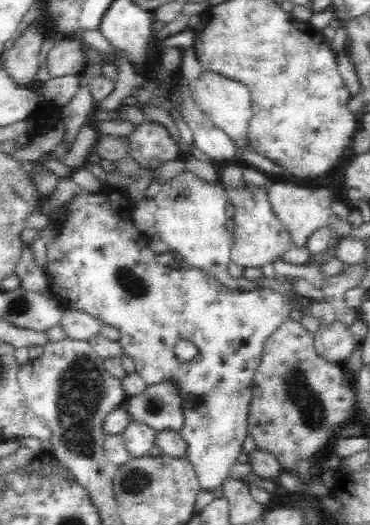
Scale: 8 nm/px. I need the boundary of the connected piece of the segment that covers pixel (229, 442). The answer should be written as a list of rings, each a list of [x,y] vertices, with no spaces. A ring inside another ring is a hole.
[[[110,188],[108,190],[104,190],[102,192],[98,193],[85,193],[85,195],[75,195],[71,201],[67,202],[64,204],[65,207],[65,219],[63,219],[62,222],[57,224],[57,236],[53,237],[53,239],[50,242],[46,242],[46,253],[48,257],[48,262],[47,262],[47,269],[46,269],[46,276],[47,276],[47,282],[49,283],[48,285],[48,290],[47,292],[51,295],[54,295],[59,299],[59,302],[69,308],[69,309],[76,309],[76,310],[81,310],[84,311],[85,313],[91,314],[93,317],[96,317],[101,323],[105,325],[110,325],[111,327],[116,327],[120,331],[120,339],[119,342],[122,345],[124,353],[129,355],[129,357],[132,357],[134,361],[134,366],[136,367],[136,372],[145,380],[145,383],[147,385],[153,385],[154,383],[159,383],[162,382],[163,380],[175,380],[177,382],[177,386],[179,386],[179,392],[181,392],[181,396],[184,397],[184,399],[181,401],[181,407],[183,411],[183,428],[180,430],[180,435],[185,439],[186,441],[186,458],[193,464],[195,473],[197,474],[197,479],[198,479],[198,484],[201,486],[202,490],[205,491],[213,491],[213,489],[217,489],[219,485],[222,485],[223,480],[226,477],[229,477],[229,470],[231,466],[237,462],[237,457],[239,457],[239,452],[242,449],[243,441],[245,440],[245,437],[247,437],[248,434],[248,421],[247,421],[247,414],[249,411],[249,402],[251,401],[252,398],[252,383],[253,383],[253,376],[254,373],[256,372],[257,366],[259,365],[259,362],[261,361],[261,356],[262,356],[262,351],[263,351],[263,346],[265,343],[266,338],[269,337],[269,334],[272,334],[274,330],[277,329],[278,325],[281,325],[282,322],[284,322],[286,319],[289,319],[289,315],[291,313],[292,309],[295,309],[295,307],[299,308],[300,311],[305,310],[309,313],[307,309],[304,309],[301,305],[296,306],[298,302],[295,299],[291,298],[292,300],[290,301],[289,297],[283,296],[282,294],[276,293],[275,291],[265,287],[262,289],[255,289],[255,291],[238,291],[238,290],[233,290],[233,289],[227,289],[226,286],[223,286],[216,277],[213,277],[213,275],[209,275],[206,271],[203,271],[202,269],[197,269],[191,266],[182,266],[179,269],[171,269],[171,267],[166,266],[166,265],[161,265],[160,263],[156,262],[156,254],[147,246],[148,242],[150,241],[150,237],[148,237],[145,233],[139,232],[136,229],[136,226],[133,224],[132,221],[132,212],[134,209],[134,203],[129,199],[128,196],[125,195],[122,189],[114,189]],[[180,339],[187,339],[189,341],[192,341],[197,349],[198,353],[193,359],[190,361],[181,363],[177,360],[177,357],[173,353],[173,348],[175,347],[175,344],[180,340]]]

